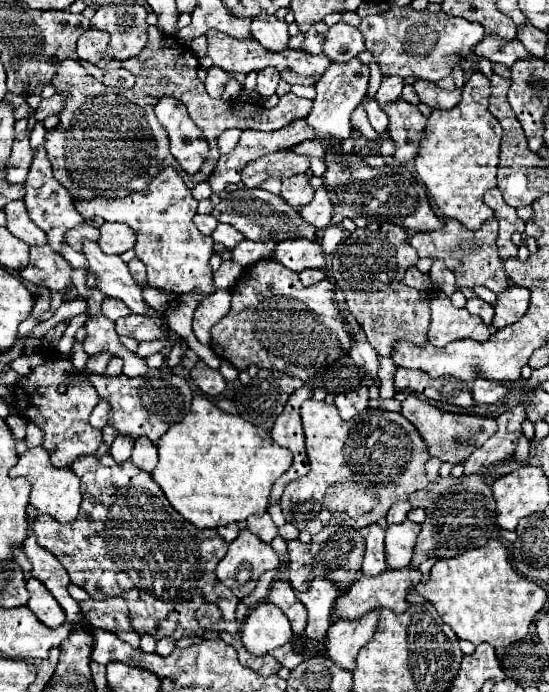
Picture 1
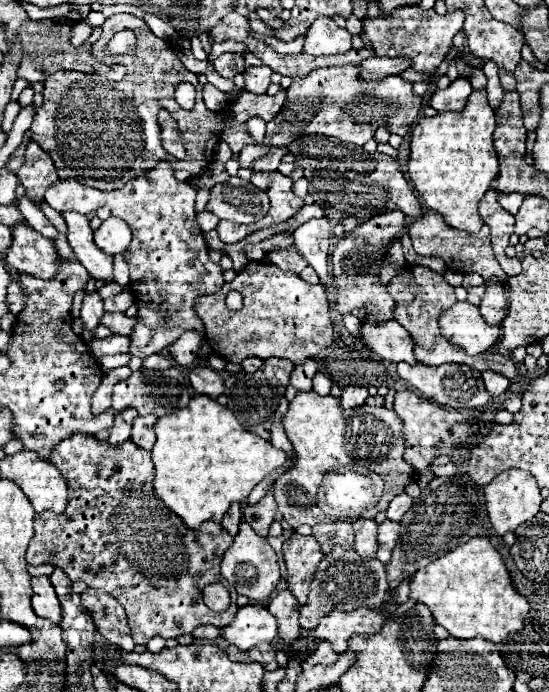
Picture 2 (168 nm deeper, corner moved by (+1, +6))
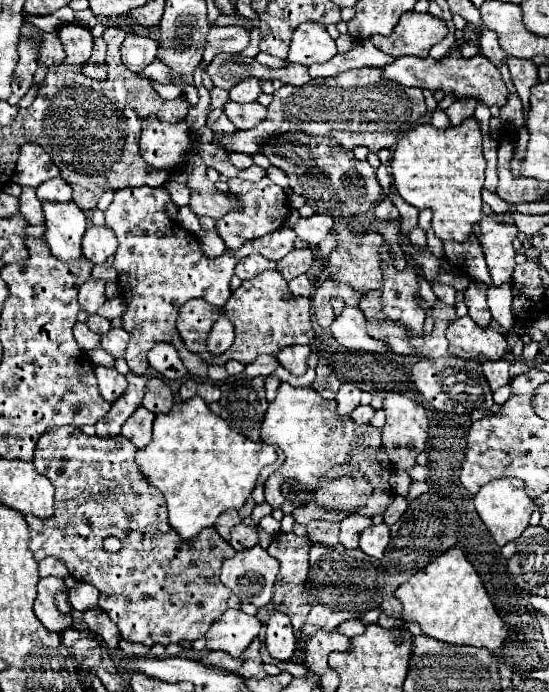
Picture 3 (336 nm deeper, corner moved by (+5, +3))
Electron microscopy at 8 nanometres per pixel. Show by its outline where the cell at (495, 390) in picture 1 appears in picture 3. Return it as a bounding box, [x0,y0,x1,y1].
[482,359,510,391]

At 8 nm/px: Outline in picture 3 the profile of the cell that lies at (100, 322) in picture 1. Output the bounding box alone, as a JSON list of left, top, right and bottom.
[78,279,106,315]

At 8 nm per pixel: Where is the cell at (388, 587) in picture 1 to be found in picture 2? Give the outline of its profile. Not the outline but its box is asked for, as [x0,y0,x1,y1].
[314,598,394,652]

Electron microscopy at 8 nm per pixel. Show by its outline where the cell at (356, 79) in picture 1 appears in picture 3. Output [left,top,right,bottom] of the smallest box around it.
[384,47,510,107]

